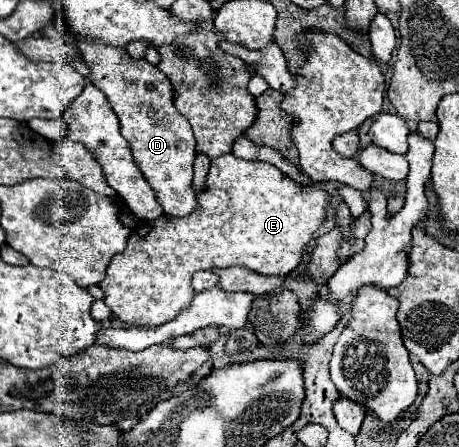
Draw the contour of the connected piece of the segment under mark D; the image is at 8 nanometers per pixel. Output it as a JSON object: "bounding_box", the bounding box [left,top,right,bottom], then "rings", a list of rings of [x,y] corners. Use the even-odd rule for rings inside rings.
{"bounding_box":[77,39,197,215],"rings":[[[77,39],[77,47],[81,57],[85,59],[87,67],[89,67],[89,81],[105,93],[105,97],[109,99],[115,115],[121,121],[121,135],[129,141],[131,151],[133,151],[133,161],[135,165],[141,169],[145,181],[149,181],[149,187],[153,189],[159,205],[163,207],[163,211],[167,215],[185,215],[191,213],[197,207],[195,201],[195,191],[191,187],[193,181],[193,159],[195,159],[195,137],[191,131],[191,125],[185,117],[181,117],[181,113],[177,113],[175,105],[173,105],[173,85],[171,81],[165,77],[165,73],[161,73],[155,65],[147,63],[145,59],[133,59],[129,57],[129,53],[125,49],[119,47],[105,47],[105,45],[93,45],[87,41]]]}

